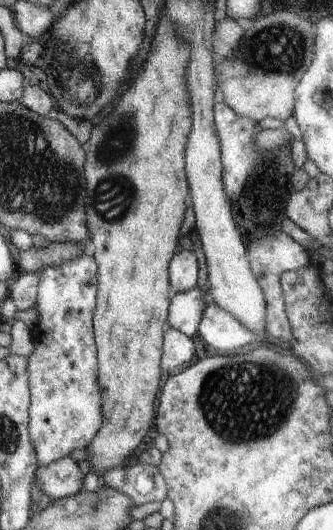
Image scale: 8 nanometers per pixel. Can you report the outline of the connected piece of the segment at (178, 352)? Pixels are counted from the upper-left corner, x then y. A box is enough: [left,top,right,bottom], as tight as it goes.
[162,330,195,375]

